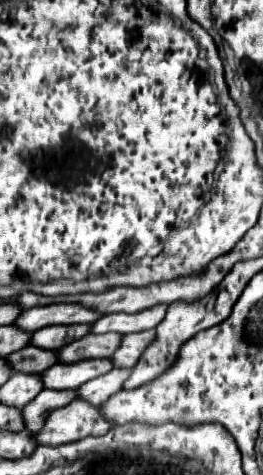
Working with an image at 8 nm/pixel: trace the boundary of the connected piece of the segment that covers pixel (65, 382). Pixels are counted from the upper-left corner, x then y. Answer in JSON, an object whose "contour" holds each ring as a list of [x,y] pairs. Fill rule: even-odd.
{"contour":[[[92,358],[74,364],[54,364],[46,368],[40,378],[44,388],[52,390],[76,390],[84,382],[98,378],[112,370],[112,362],[108,358]]]}

